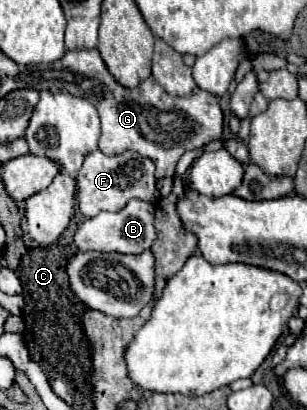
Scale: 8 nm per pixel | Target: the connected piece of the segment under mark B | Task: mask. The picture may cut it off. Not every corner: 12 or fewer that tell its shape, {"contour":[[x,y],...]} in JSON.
{"contour":[[154,205],[86,219],[78,249],[142,253],[156,237]]}

